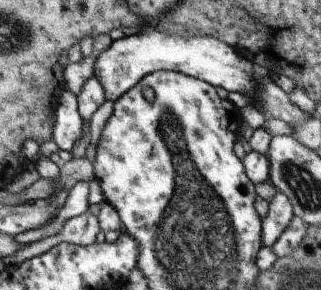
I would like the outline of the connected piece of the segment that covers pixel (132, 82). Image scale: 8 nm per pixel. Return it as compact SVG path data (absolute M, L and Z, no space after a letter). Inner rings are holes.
M161 31L124 35L111 41L106 50L94 55L92 76L100 83L104 98L110 102L118 100L126 90L136 86L143 76L154 71L176 71L199 78L213 87L221 86L226 92L237 92L252 96L252 63L236 52L224 41L211 36L184 38L179 34L164 34Z

